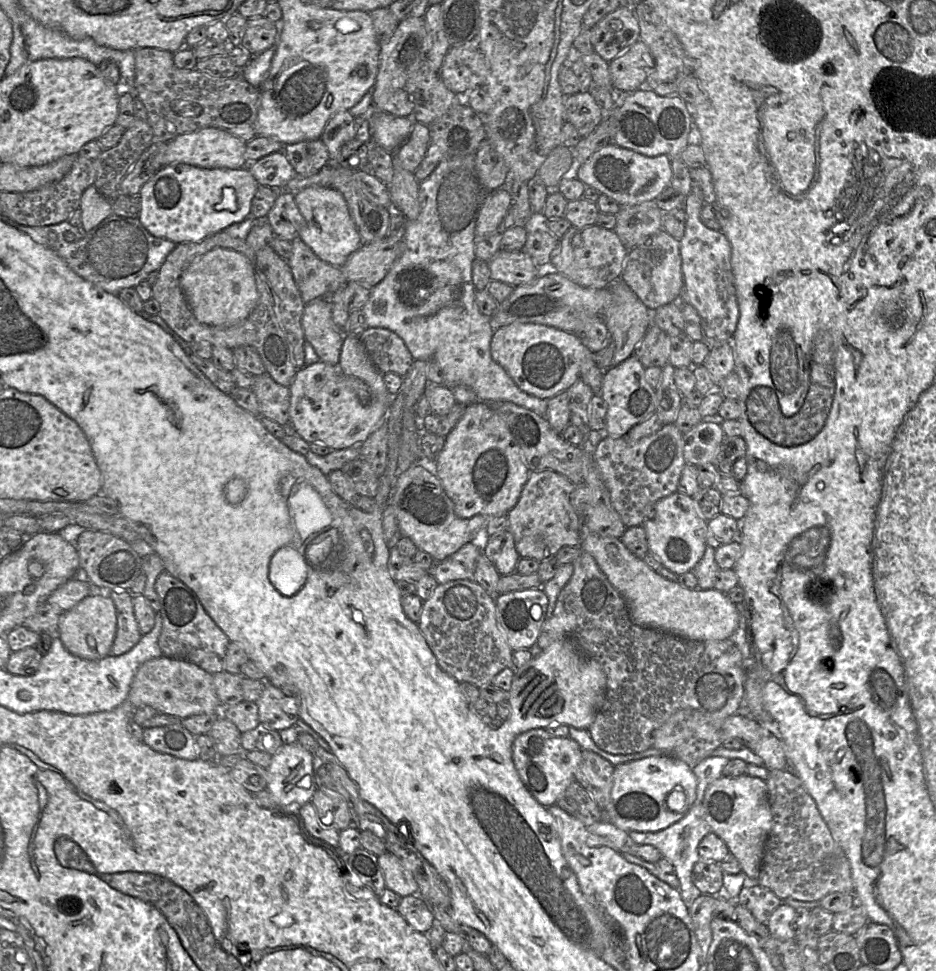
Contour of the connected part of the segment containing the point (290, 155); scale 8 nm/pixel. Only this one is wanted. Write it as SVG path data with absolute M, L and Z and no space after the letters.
M321 138L285 145L284 154L296 174L302 177L312 176L330 163L328 149Z

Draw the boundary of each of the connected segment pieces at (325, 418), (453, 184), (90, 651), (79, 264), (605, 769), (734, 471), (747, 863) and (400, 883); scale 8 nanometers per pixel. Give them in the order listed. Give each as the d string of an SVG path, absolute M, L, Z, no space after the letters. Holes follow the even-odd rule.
M344 335L338 366L323 361L297 370L289 386L289 421L307 443L322 443L332 450L361 445L374 431L386 423L393 396L387 390L383 374L368 356L360 337ZM345 376L364 381L372 390L373 402L364 406Z
M467 154L463 156L451 157L441 161L434 171L422 182L419 183L419 202L420 213L414 220L407 220L406 231L403 243L403 251L400 257L394 262L384 279L371 288L370 297L367 303L361 308L365 322L369 328L381 327L393 331L405 343L414 360L432 361L437 363L444 372L444 383L446 387L453 389L458 385L470 388L479 401L496 402L508 401L521 407L527 408L540 416L545 416L547 410L547 400L540 399L522 391L507 374L507 372L497 364L490 354L490 342L494 333L495 326L491 317L483 315L475 303L475 288L472 281L472 263L476 258L475 253L475 227L481 207L492 191L480 181L476 169L476 155Z
M87 596L72 609L62 613L56 635L71 654L84 660L100 660L110 654L116 626L116 609L112 599Z
M111 214L89 232L74 227L68 221L44 227L22 226L8 222L18 231L28 235L33 241L54 251L78 276L105 290L116 294L124 288L135 288L147 276L159 271L176 243L151 235L138 218L121 217ZM72 232L77 241L65 241L64 234ZM54 233L56 242L50 243L48 235Z
M582 749L575 780L591 795L603 811L610 801L614 768L608 760L598 754Z
M724 434L712 464L720 475L728 475L741 482L747 473L746 451L747 446L741 436Z
M749 775L725 777L712 782L703 799L704 818L712 832L727 845L749 879L757 880L765 851L765 844L772 827L772 813L768 801L766 781Z
M385 851L378 856L378 862L388 889L394 891L400 897L418 893L418 884L401 858Z

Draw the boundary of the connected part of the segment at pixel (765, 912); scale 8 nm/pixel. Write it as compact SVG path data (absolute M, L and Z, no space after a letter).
M755 885L743 887L737 903L747 908L757 921L766 923L782 900L769 889Z

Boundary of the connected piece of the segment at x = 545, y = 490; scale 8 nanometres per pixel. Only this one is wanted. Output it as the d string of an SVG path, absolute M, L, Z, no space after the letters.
M556 471L530 472L517 504L508 512L508 529L520 557L541 562L555 556L564 546L580 546L583 520L570 501L574 488L575 485L567 477Z

